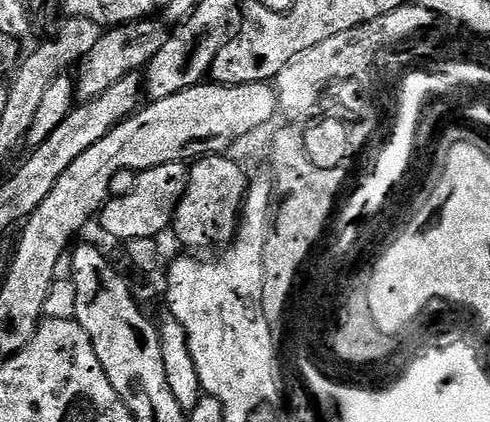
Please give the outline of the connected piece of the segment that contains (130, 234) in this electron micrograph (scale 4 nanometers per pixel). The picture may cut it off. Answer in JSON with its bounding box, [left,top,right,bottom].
[99,162,189,244]

